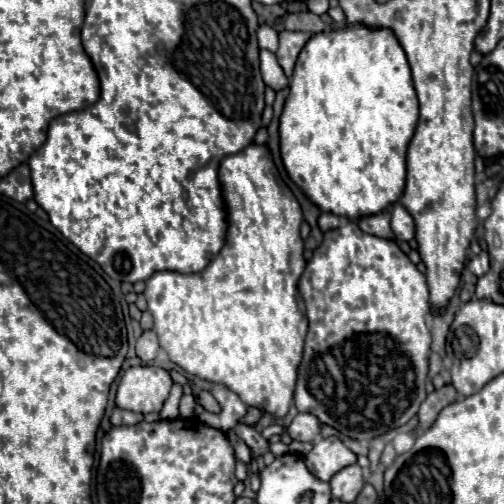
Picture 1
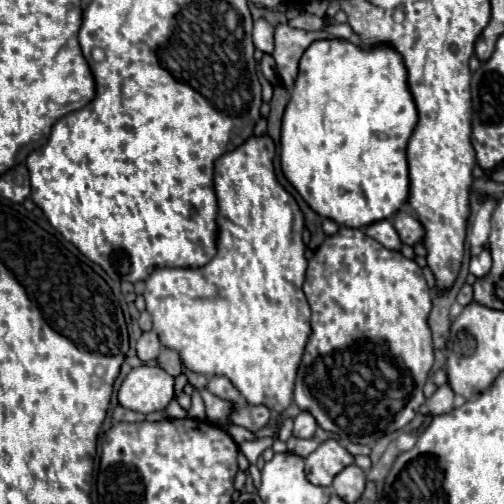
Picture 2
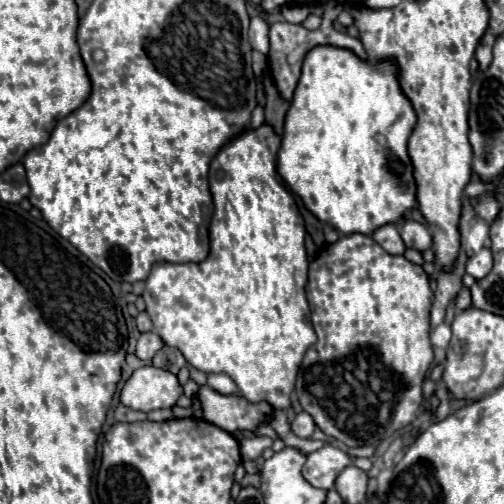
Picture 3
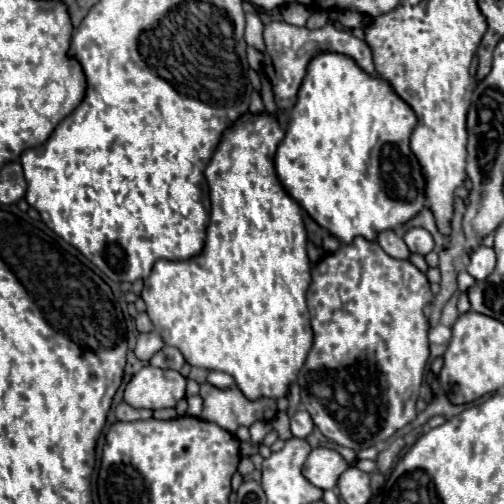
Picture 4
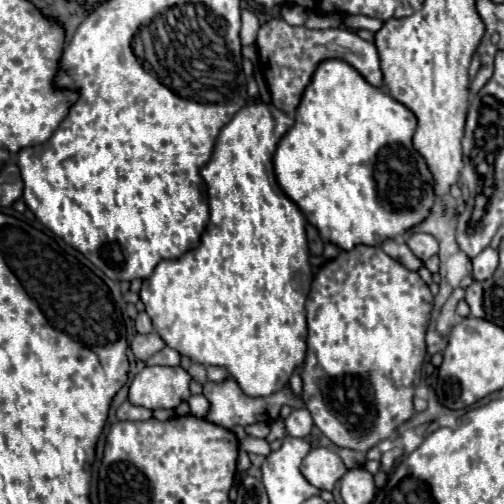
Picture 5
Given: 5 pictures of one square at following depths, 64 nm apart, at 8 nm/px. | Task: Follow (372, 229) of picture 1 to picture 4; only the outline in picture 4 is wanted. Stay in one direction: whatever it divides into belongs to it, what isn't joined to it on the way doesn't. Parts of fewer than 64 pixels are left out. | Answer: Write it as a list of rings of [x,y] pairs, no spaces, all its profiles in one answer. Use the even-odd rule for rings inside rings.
[[[382,232],[378,236],[378,244],[382,246],[382,250],[398,260],[410,260],[410,250],[404,244],[404,240],[396,234],[396,232]]]

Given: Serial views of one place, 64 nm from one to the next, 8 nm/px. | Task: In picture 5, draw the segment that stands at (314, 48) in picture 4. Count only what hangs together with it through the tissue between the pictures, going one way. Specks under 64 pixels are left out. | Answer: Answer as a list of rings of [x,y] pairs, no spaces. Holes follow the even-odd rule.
[[[278,18],[278,20],[270,20],[264,26],[260,26],[256,46],[258,46],[260,68],[266,78],[268,90],[272,94],[272,104],[286,114],[296,112],[296,108],[302,100],[302,94],[308,88],[318,64],[322,64],[324,60],[330,60],[330,58],[348,62],[374,88],[384,86],[384,74],[380,68],[378,48],[372,42],[362,40],[356,32],[350,32],[348,28],[308,30],[304,26],[290,26],[286,20]]]

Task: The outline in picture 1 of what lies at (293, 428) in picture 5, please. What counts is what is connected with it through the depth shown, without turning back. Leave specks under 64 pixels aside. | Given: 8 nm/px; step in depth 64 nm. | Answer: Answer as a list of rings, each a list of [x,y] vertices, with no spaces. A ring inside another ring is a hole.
[[[300,412],[300,414],[296,414],[296,418],[290,422],[288,434],[292,436],[292,440],[312,442],[312,440],[316,440],[316,436],[320,434],[320,422],[316,420],[316,416],[312,416],[312,414],[308,414],[308,412]]]

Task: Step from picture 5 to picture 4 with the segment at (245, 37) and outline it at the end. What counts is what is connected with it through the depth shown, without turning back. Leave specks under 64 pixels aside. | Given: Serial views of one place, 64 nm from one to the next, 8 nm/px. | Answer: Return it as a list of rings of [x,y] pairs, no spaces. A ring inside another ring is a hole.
[[[246,14],[246,44],[254,46],[258,50],[264,50],[264,40],[262,40],[262,28],[264,24],[260,22],[260,18],[256,14]]]

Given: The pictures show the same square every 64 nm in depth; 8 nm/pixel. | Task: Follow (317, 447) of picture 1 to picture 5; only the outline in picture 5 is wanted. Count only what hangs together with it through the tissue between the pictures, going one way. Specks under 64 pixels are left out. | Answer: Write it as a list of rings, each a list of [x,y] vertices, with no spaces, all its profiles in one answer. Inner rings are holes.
[[[314,448],[304,458],[300,470],[304,478],[318,490],[332,490],[336,482],[344,476],[346,466],[336,452],[330,452],[328,448]]]

